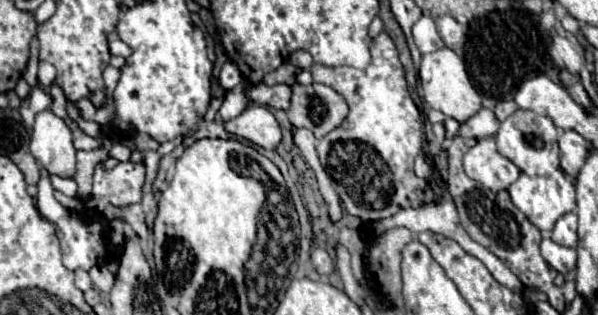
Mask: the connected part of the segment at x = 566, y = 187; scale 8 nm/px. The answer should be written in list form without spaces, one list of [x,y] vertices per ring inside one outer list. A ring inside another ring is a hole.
[[[517,110],[513,112],[507,120],[501,122],[499,134],[497,134],[497,150],[499,154],[503,154],[505,158],[509,158],[517,168],[519,168],[519,178],[517,182],[513,182],[507,192],[511,194],[511,202],[529,218],[529,222],[533,226],[537,226],[541,232],[551,232],[555,222],[567,214],[575,210],[575,184],[571,178],[567,178],[567,174],[563,174],[561,166],[559,166],[559,146],[557,146],[557,128],[551,122],[551,118],[547,116],[539,116],[531,110]]]

